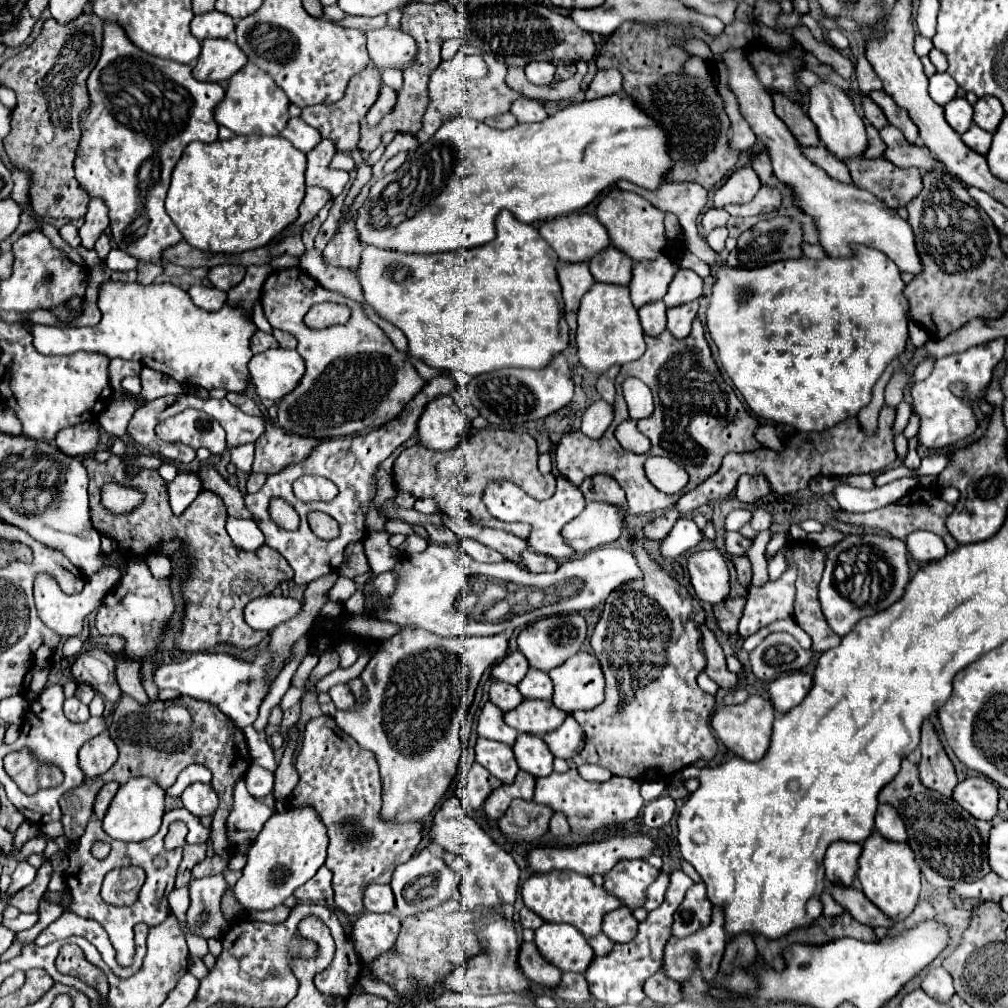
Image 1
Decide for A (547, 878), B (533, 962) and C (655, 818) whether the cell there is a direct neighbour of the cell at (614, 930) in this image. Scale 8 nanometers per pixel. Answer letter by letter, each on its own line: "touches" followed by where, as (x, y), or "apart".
A: touches (608, 913)
B: apart
C: apart

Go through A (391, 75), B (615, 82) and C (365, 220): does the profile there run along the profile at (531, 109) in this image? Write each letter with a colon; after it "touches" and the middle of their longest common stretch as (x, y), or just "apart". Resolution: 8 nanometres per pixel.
A: apart
B: apart
C: touches (534, 122)

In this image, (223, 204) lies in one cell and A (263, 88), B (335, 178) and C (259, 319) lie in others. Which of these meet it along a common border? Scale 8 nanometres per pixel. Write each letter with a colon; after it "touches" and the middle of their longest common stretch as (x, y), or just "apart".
A: touches (257, 134)
B: touches (305, 170)
C: apart

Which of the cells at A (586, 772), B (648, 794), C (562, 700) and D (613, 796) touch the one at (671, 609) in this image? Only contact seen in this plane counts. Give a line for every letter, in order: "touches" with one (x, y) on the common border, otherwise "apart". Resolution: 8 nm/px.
A: touches (597, 765)
B: touches (654, 780)
C: touches (604, 685)
D: touches (627, 777)

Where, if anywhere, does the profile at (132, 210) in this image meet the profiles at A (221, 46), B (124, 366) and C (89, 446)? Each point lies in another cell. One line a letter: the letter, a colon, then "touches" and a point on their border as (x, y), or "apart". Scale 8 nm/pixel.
A: touches (201, 80)
B: apart
C: apart

